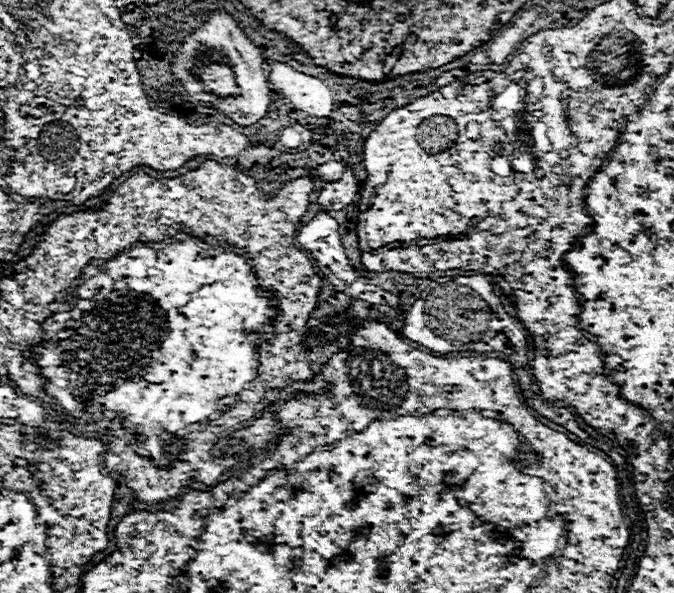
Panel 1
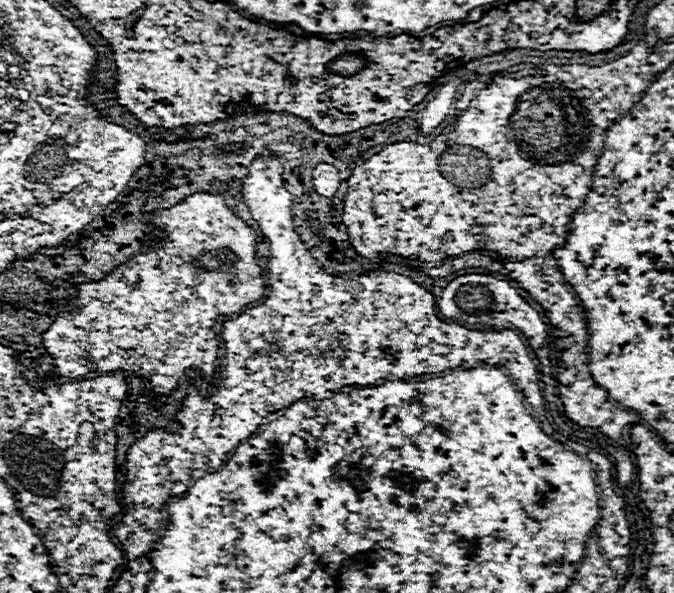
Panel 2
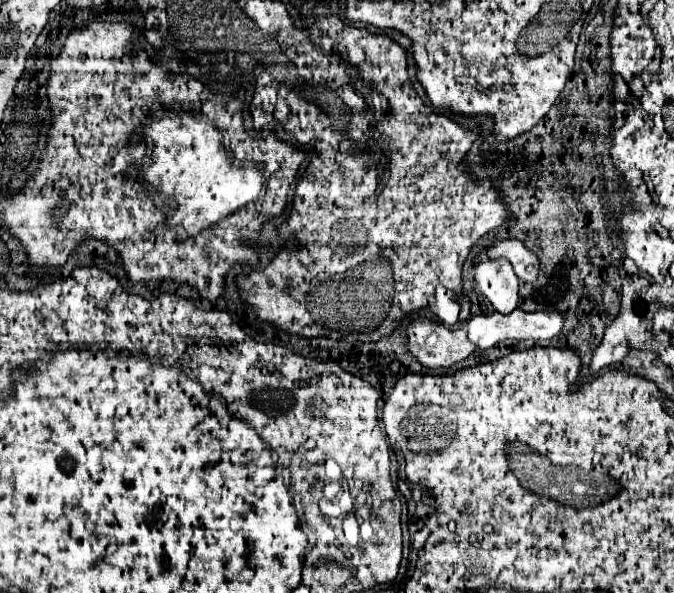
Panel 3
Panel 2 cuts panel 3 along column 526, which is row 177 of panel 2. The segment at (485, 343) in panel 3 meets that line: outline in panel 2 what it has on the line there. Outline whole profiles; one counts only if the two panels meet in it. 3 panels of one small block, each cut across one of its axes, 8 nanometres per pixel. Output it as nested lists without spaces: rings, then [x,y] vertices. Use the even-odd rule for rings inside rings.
[[[318,164],[312,172],[314,190],[326,198],[332,198],[340,186],[340,172],[332,164]]]

